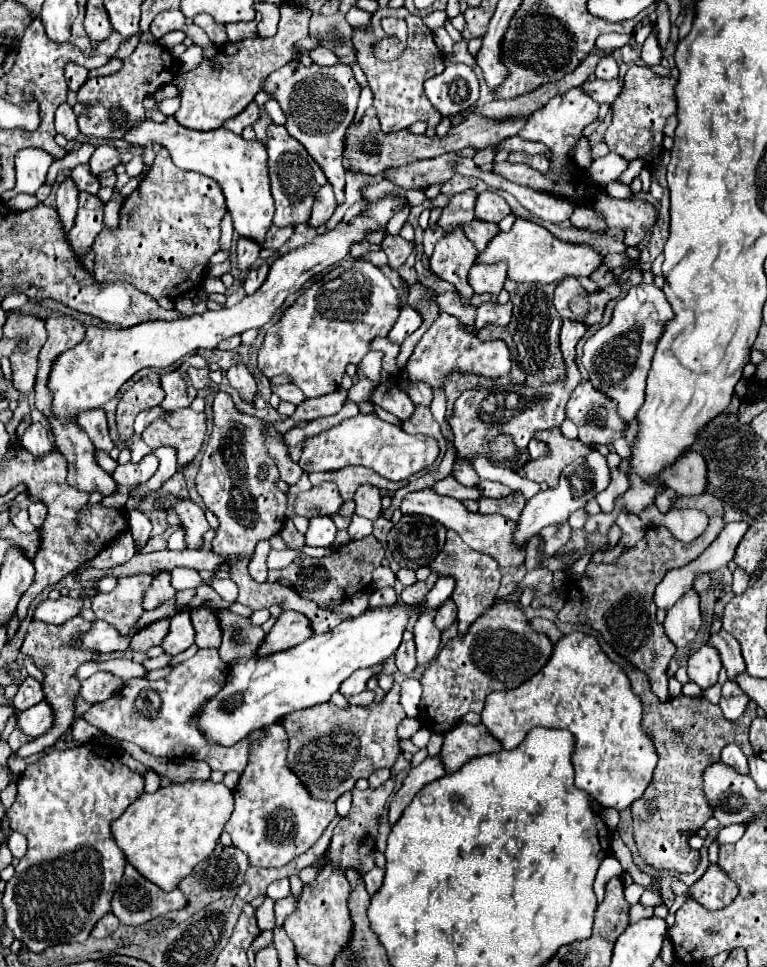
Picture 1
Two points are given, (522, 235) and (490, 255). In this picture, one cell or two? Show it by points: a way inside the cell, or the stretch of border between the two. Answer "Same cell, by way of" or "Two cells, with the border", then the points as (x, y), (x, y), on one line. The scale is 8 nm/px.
Same cell, by way of (506, 246)

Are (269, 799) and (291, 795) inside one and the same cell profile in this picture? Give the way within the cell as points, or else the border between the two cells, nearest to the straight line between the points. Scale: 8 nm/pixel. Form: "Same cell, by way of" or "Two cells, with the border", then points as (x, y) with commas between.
Same cell, by way of (280, 798)

